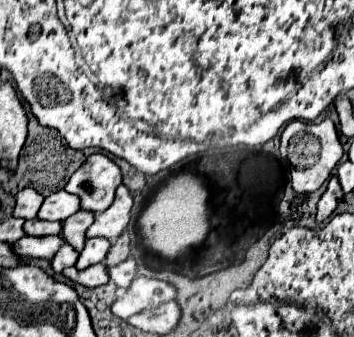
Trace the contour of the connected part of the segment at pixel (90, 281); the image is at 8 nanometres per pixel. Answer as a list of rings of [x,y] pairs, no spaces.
[[[105,263],[91,265],[91,267],[83,269],[83,271],[71,267],[71,269],[65,269],[63,275],[69,277],[73,283],[81,283],[85,287],[99,287],[99,285],[109,283],[109,267]]]

